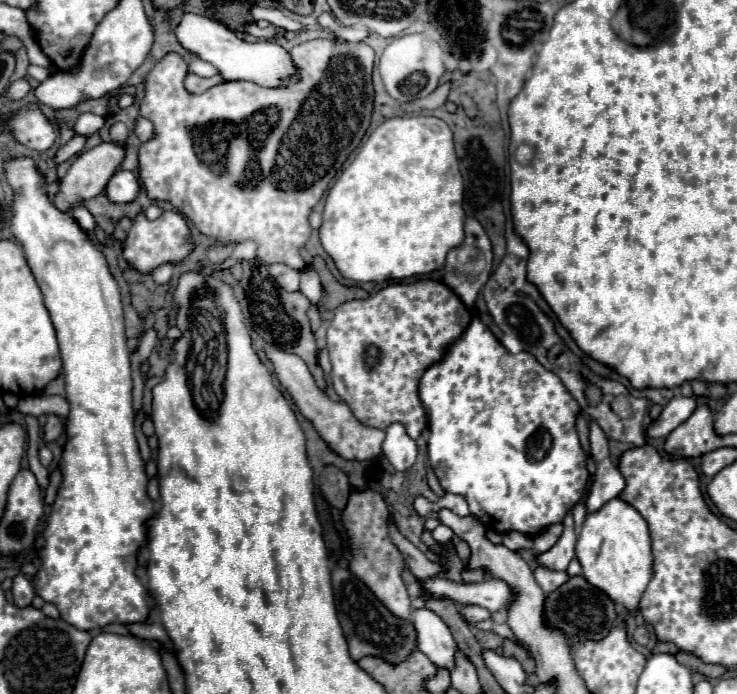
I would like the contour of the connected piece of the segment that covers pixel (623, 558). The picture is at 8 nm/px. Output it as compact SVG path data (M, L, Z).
M614 498L596 512L590 512L578 534L576 558L582 564L582 576L592 586L608 592L612 600L624 604L630 612L638 608L640 596L652 578L652 550L648 524L634 506Z

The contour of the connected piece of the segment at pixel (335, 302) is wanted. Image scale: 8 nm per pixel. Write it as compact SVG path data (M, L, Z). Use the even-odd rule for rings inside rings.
M314 258L314 262L312 262L310 266L318 272L318 276L320 276L320 280L322 280L322 288L324 288L322 300L320 300L320 304L318 304L320 312L324 312L324 310L334 310L334 308L338 308L340 304L344 304L344 302L348 302L348 300L368 298L368 296L370 296L366 290L362 290L362 288L358 288L358 286L350 288L350 286L340 284L340 282L332 276L332 272L328 270L328 266L326 266L326 262L324 262L322 258Z

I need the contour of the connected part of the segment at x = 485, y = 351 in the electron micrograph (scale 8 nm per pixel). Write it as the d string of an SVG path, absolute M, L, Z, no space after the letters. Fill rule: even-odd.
M476 318L470 328L464 332L464 336L460 336L460 340L456 340L444 360L436 362L432 368L426 370L422 384L420 384L420 396L424 406L430 410L430 438L428 438L428 458L430 464L436 472L436 476L440 478L440 484L446 492L454 492L454 494L462 494L468 500L470 512L484 524L484 526L494 526L490 530L498 532L498 534L506 534L506 532L522 532L528 536L536 536L538 532L542 532L544 528L548 528L550 524L562 522L564 516L572 510L572 506L582 498L584 494L584 484L588 480L588 470L586 470L586 454L580 446L578 434L576 434L576 414L580 412L576 400L570 396L570 392L564 388L564 384L560 382L560 378L552 372L548 372L530 352L520 352L520 354L510 354L500 340ZM528 372L536 372L536 378L530 382L522 382L522 376Z

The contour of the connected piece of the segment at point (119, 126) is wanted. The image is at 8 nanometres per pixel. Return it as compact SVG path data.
M114 122L110 128L110 138L112 142L124 142L128 138L128 128L122 122Z

